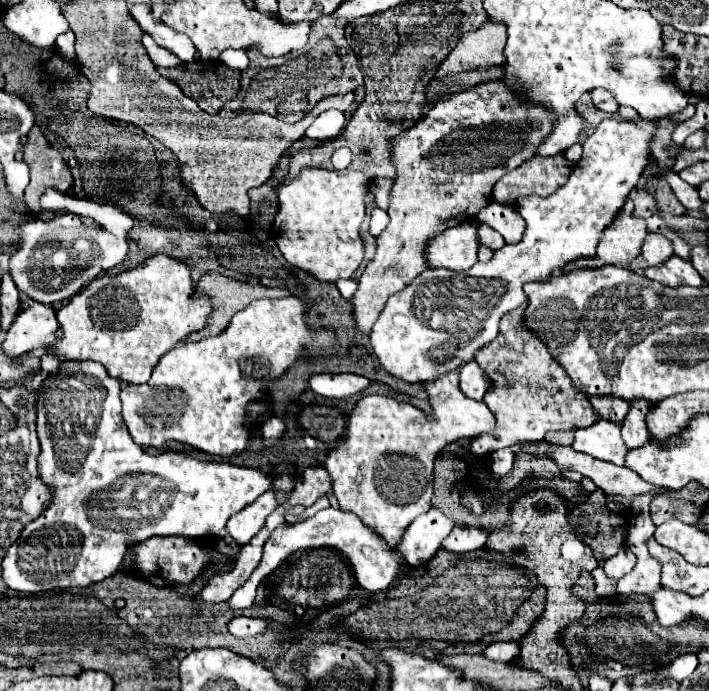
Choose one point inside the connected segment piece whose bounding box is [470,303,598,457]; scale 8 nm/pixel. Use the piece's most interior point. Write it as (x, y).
(530, 394)

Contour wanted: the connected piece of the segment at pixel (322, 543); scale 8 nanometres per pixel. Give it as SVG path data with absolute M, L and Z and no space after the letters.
M328 507L328 509L318 511L314 517L308 517L296 525L284 523L282 527L278 527L272 533L272 537L268 539L268 543L264 545L264 557L260 561L260 567L256 567L256 571L250 575L250 579L226 601L226 605L232 611L252 607L254 597L256 597L256 587L264 577L268 577L276 567L280 567L280 563L290 553L294 553L298 549L314 549L314 547L332 547L332 549L338 549L340 553L344 553L344 557L348 559L348 563L354 569L356 581L370 593L388 589L404 565L404 557L396 549L392 549L388 543L384 543L384 539L380 539L380 535L376 535L376 531L372 531L372 527L362 523L356 513Z

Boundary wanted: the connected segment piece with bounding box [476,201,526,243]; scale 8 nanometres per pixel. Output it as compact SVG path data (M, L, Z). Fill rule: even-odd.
M494 201L488 203L488 207L484 207L484 211L476 215L476 221L486 223L494 231L498 231L506 243L518 243L526 227L522 215L514 207L500 205Z

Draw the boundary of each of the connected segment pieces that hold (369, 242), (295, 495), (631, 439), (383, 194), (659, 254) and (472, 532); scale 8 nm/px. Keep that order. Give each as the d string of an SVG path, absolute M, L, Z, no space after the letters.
M371 207L366 210L366 217L362 224L360 225L360 238L364 241L365 246L365 254L364 260L360 265L360 269L354 273L354 279L358 279L360 277L360 273L362 273L362 269L364 269L364 265L372 259L375 255L376 251L376 239L374 239L368 232L369 222L371 217Z
M320 465L308 467L296 479L296 485L294 485L290 497L278 507L284 507L285 510L296 505L310 507L318 497L326 495L330 489L332 489L332 483L330 483L330 475L326 473L326 469Z
M634 401L626 419L624 419L622 439L628 449L634 449L634 447L640 447L646 443L646 423L642 423L642 421L646 419L648 407L650 405L644 401Z
M378 179L378 181L374 181L374 185L370 187L370 189L374 191L374 195L376 195L378 205L380 205L382 209L388 209L388 191L390 191L390 187L392 187L392 179Z
M648 235L648 239L644 239L642 245L642 257L646 261L646 265L656 267L660 263L666 263L672 257L672 243L666 237L660 235Z
M456 525L450 535L446 539L442 539L442 549L450 551L450 553L466 553L466 551L474 551L474 549L482 549L486 543L488 533L484 533L482 529L470 529L464 525Z

